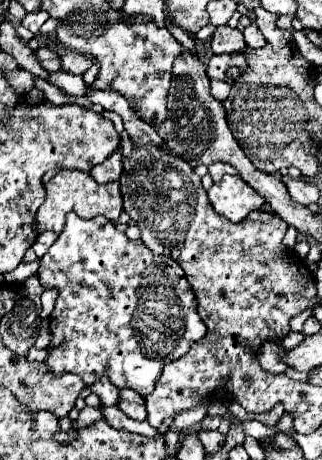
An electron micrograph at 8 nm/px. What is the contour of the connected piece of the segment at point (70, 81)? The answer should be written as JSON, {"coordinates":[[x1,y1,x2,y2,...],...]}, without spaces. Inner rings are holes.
{"coordinates":[[49,73,49,83,61,87,65,93,71,93,76,97,86,95,86,87,82,75,67,75,67,73]]}

